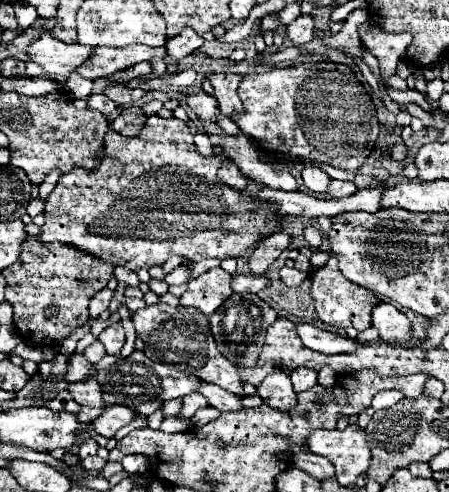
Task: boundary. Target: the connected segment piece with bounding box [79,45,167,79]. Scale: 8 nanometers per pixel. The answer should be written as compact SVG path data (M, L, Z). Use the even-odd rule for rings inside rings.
M131 45L131 47L99 47L93 51L91 61L87 61L79 75L85 79L97 79L103 75L111 75L115 71L127 69L131 65L137 65L141 61L149 61L153 57L167 57L167 49L163 47L147 47L147 45Z

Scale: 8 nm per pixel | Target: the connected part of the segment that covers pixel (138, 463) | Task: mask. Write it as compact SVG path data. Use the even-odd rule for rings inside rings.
M129 454L121 463L128 473L146 473L149 469L148 459L141 454Z

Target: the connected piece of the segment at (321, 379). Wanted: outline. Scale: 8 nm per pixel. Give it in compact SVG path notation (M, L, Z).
M323 367L318 371L318 383L325 389L332 388L335 385L337 375L330 367Z

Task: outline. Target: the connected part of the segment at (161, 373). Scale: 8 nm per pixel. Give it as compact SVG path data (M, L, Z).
M133 351L129 357L119 359L107 369L101 369L97 375L97 381L103 387L103 399L107 401L107 405L129 405L129 407L137 407L139 403L145 403L145 401L167 401L173 397L199 393L199 387L203 385L201 379L175 371L167 365L161 365L149 359L143 351Z

